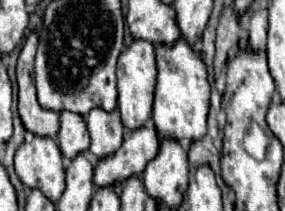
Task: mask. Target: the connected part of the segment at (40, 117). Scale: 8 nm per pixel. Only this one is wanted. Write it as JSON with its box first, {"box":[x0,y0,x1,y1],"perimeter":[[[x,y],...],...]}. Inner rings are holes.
{"box":[16,30,58,138],"perimeter":[[[32,30],[24,42],[24,48],[18,56],[16,78],[18,78],[18,112],[26,130],[56,138],[58,134],[58,114],[54,110],[44,110],[36,98],[34,86],[34,56],[36,56],[38,36]]]}

